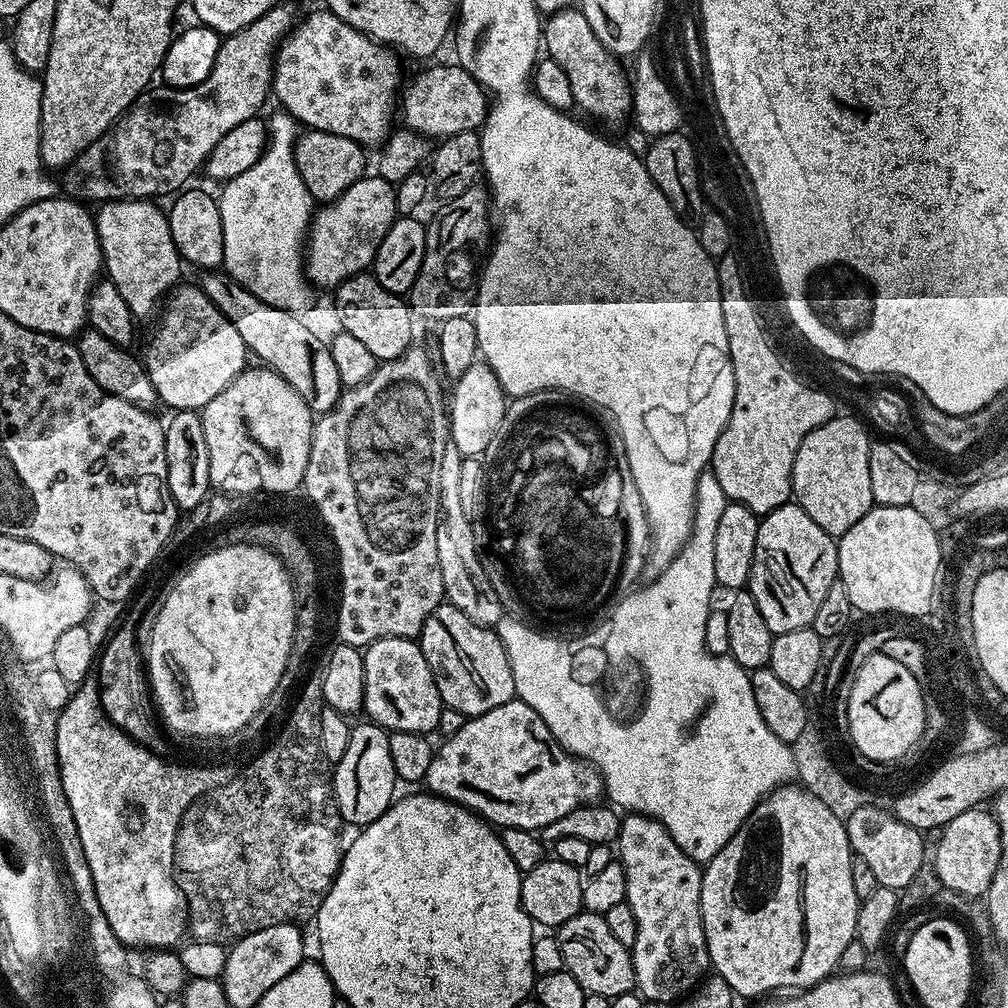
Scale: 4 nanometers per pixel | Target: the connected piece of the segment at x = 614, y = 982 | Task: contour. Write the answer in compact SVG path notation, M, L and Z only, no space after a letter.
M580 911L570 922L566 922L560 928L555 929L556 948L560 951L560 960L563 967L583 986L585 993L590 996L621 996L633 991L636 987L634 966L632 965L632 954L629 948L622 946L618 938L614 938L614 933L610 931L610 926L606 926L603 915L599 912Z

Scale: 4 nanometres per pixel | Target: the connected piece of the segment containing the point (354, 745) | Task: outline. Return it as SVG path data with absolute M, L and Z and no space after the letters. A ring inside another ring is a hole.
M363 723L353 727L350 746L346 746L346 754L342 754L340 761L334 765L331 777L336 811L345 825L363 826L374 822L392 805L397 795L398 781L394 761L390 759L388 732L378 724Z

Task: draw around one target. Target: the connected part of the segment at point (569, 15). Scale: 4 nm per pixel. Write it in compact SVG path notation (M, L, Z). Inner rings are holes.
M579 7L564 8L551 13L542 24L543 51L566 70L570 87L574 89L577 105L585 108L596 120L616 124L628 120L632 110L632 85L629 77L620 69L621 61L594 34L590 22Z

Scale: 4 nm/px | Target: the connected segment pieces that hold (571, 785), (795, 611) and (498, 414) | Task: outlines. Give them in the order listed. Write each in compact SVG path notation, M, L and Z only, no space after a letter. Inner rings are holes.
M513 698L486 714L465 719L464 724L453 736L443 741L444 745L435 749L430 770L426 770L423 783L433 796L453 800L463 808L471 808L477 816L487 820L497 829L530 828L539 830L550 822L570 814L570 810L581 804L591 804L601 799L604 782L599 772L590 764L570 755L550 734L550 726L538 718L538 714L526 702Z
M795 502L778 506L778 510L760 520L746 591L758 602L758 610L762 610L762 618L773 634L786 634L786 630L812 625L830 586L838 582L836 546L834 537L826 534Z
M477 362L462 374L450 388L450 443L458 446L461 456L480 458L492 448L494 437L505 423L506 397L494 370L483 362Z

